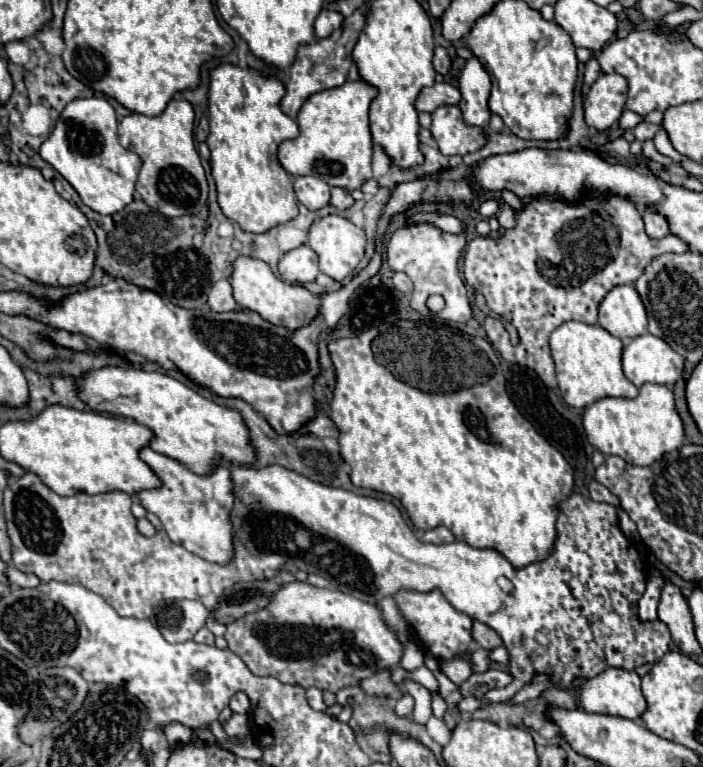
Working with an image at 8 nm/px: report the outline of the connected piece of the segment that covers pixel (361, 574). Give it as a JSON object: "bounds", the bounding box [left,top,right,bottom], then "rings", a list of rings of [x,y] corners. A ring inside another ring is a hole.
{"bounds":[5,463,671,703],"rings":[[[227,463],[229,471],[231,471],[231,481],[233,481],[233,495],[235,495],[235,503],[233,503],[233,509],[231,509],[231,527],[233,527],[233,559],[227,563],[227,565],[219,565],[219,563],[213,563],[213,561],[207,561],[207,559],[201,559],[199,555],[183,549],[181,545],[175,545],[165,531],[157,531],[153,537],[143,537],[137,527],[135,527],[135,517],[131,515],[131,495],[123,493],[123,491],[109,491],[109,493],[99,493],[99,495],[87,495],[87,493],[77,493],[73,497],[61,497],[57,495],[55,491],[51,491],[35,473],[25,473],[23,477],[17,477],[17,479],[11,479],[7,489],[5,489],[5,521],[7,521],[7,531],[9,531],[9,539],[11,539],[11,547],[13,547],[13,565],[25,573],[35,573],[41,581],[63,581],[63,583],[77,583],[77,585],[83,585],[85,589],[101,595],[115,611],[119,611],[119,615],[123,617],[137,617],[137,619],[147,619],[153,611],[153,607],[159,603],[159,601],[165,601],[165,599],[197,599],[201,601],[209,611],[215,611],[217,603],[219,603],[219,597],[221,593],[235,585],[235,583],[243,583],[243,581],[255,581],[255,579],[275,579],[279,575],[281,569],[289,571],[289,573],[297,573],[299,571],[305,571],[305,573],[315,573],[315,575],[321,575],[327,579],[327,573],[329,573],[329,579],[333,581],[333,585],[343,591],[343,593],[349,593],[365,603],[379,603],[383,597],[387,595],[395,595],[399,589],[413,589],[413,591],[431,591],[431,589],[441,589],[441,593],[447,597],[447,601],[461,613],[469,615],[471,619],[477,619],[485,625],[489,625],[491,629],[495,629],[499,633],[499,637],[503,639],[503,645],[509,649],[509,655],[511,655],[511,661],[509,661],[509,669],[511,669],[511,675],[513,675],[513,681],[511,685],[507,685],[505,689],[491,689],[485,699],[489,703],[499,703],[499,701],[509,701],[523,685],[527,685],[535,673],[549,673],[553,677],[553,685],[559,687],[559,689],[573,689],[573,679],[575,677],[595,677],[597,673],[605,671],[607,667],[621,667],[621,669],[637,669],[645,663],[655,663],[659,661],[659,657],[663,657],[669,647],[671,647],[671,635],[669,635],[669,629],[665,623],[661,621],[649,621],[649,623],[641,623],[637,619],[637,601],[639,597],[645,593],[645,583],[647,583],[647,571],[645,571],[645,565],[639,557],[639,551],[635,549],[635,545],[623,535],[623,531],[619,529],[619,519],[617,519],[617,509],[613,505],[607,505],[607,503],[597,503],[593,501],[591,497],[585,497],[581,493],[575,493],[571,495],[567,501],[563,501],[559,505],[559,519],[557,519],[557,541],[555,541],[555,547],[551,551],[551,555],[545,559],[545,561],[537,561],[537,563],[531,563],[523,569],[515,569],[499,551],[495,549],[475,549],[463,541],[453,541],[453,543],[443,543],[443,545],[433,545],[433,543],[421,543],[413,531],[409,529],[409,525],[405,523],[405,519],[401,517],[401,511],[391,503],[391,501],[385,501],[385,499],[375,499],[375,497],[365,497],[365,495],[357,495],[353,491],[347,491],[347,489],[339,489],[339,487],[329,487],[329,485],[321,485],[317,481],[311,481],[307,477],[303,477],[301,473],[295,473],[287,467],[281,467],[281,465],[267,465],[267,467],[261,467],[261,469],[253,469],[253,467],[247,467],[247,465],[235,465],[235,463]],[[499,577],[507,577],[511,583],[513,583],[513,589],[511,593],[503,593],[501,587],[497,585],[497,579]],[[571,579],[579,579],[583,585],[585,585],[585,597],[583,599],[573,599],[571,597],[571,591],[569,591],[569,581]]]}

